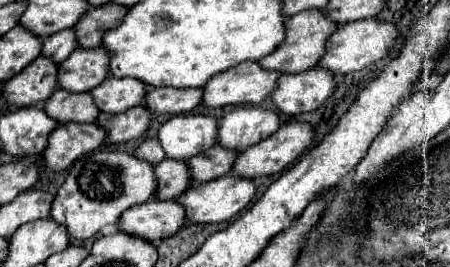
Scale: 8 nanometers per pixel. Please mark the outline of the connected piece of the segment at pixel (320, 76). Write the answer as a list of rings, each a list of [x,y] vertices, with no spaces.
[[[315,66],[299,74],[283,74],[271,98],[283,114],[297,116],[317,110],[335,92],[335,88],[335,74],[327,68]]]

